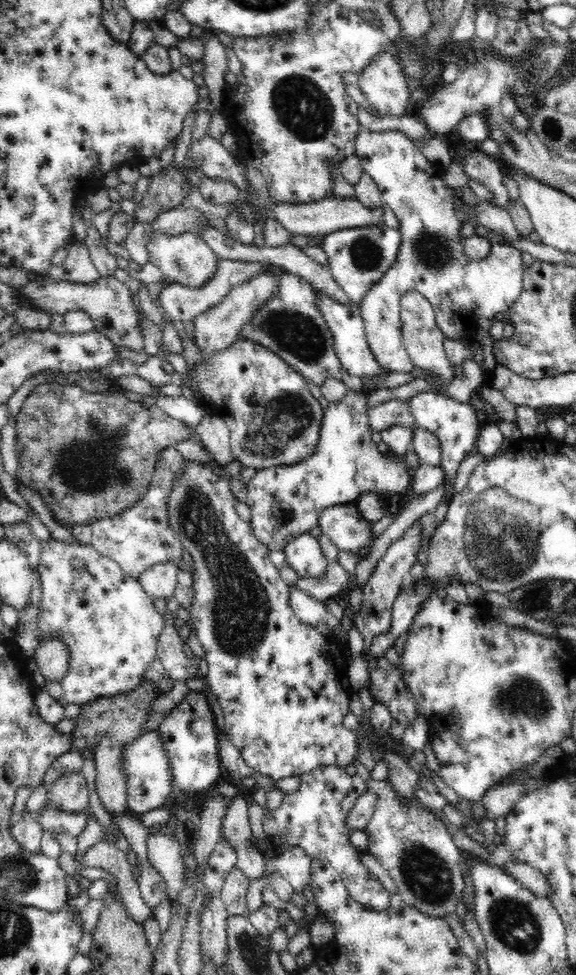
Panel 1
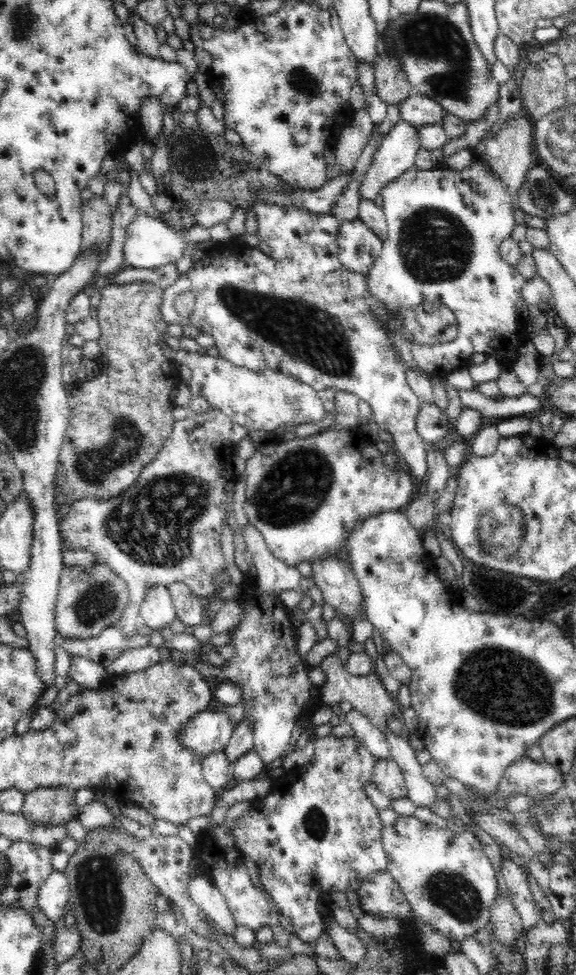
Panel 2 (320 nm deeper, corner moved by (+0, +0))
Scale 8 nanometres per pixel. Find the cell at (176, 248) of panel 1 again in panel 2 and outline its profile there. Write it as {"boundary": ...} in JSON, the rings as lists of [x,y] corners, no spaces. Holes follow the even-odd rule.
{"boundary":[[[139,211],[136,214],[136,218],[127,226],[123,255],[125,262],[132,268],[158,268],[168,263],[175,263],[176,260],[182,258],[182,252],[184,252],[186,244],[192,244],[192,242],[201,243],[205,240],[226,242],[232,238],[234,236],[228,231],[226,223],[217,224],[210,228],[194,224],[186,229],[186,232],[180,233],[180,231],[168,226],[168,224]]]}

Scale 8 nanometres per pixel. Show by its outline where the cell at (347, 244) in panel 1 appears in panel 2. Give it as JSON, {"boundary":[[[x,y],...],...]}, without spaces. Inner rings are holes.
{"boundary":[[[358,218],[341,224],[336,244],[342,266],[366,275],[381,253],[383,240]]]}

